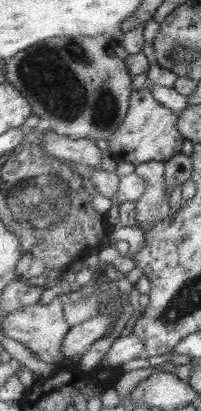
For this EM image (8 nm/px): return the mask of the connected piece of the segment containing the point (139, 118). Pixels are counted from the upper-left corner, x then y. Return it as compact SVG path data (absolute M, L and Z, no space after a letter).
M135 88L130 96L130 111L126 114L125 122L106 141L110 152L126 163L137 166L154 160L165 164L181 153L183 146L185 137L179 132L177 122L178 113L164 106L151 88Z

